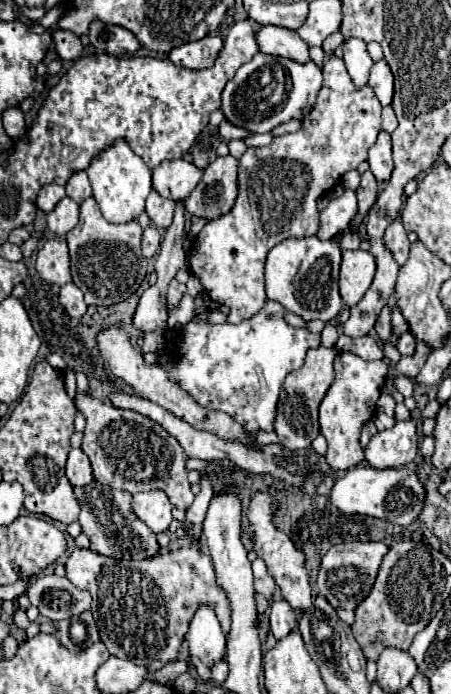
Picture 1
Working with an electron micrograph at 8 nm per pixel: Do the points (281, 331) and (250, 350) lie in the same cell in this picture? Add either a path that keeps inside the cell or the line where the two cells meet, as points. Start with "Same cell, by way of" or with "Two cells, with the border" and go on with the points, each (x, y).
Same cell, by way of (266, 346)

